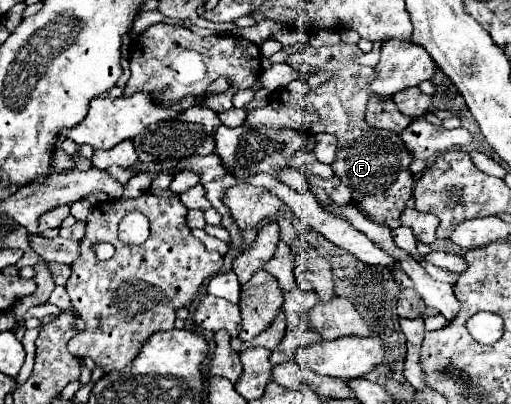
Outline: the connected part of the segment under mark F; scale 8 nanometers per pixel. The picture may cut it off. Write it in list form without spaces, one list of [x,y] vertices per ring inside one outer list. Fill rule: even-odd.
[[[339,43],[333,47],[305,47],[301,53],[287,59],[287,63],[319,67],[319,73],[331,71],[335,77],[325,85],[311,89],[305,97],[281,90],[277,99],[269,102],[266,107],[249,111],[245,125],[248,129],[258,129],[260,125],[265,125],[273,129],[303,129],[313,135],[335,135],[341,147],[331,167],[333,173],[351,189],[351,203],[373,223],[395,229],[399,227],[399,215],[403,213],[405,203],[413,193],[413,175],[409,171],[413,157],[407,153],[407,147],[397,133],[375,135],[371,125],[365,121],[365,107],[369,101],[365,89],[375,69],[357,65],[353,59],[359,55],[363,55],[361,49],[349,43]]]

